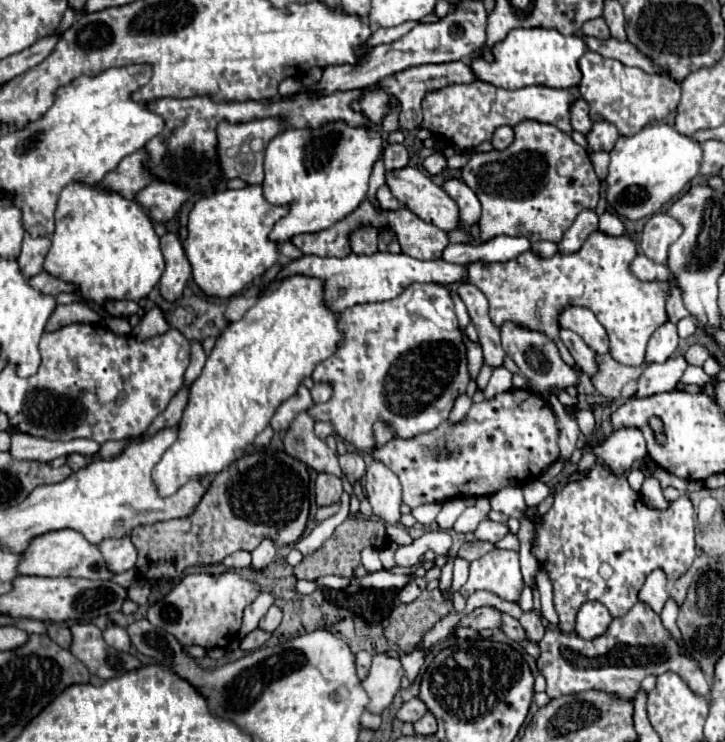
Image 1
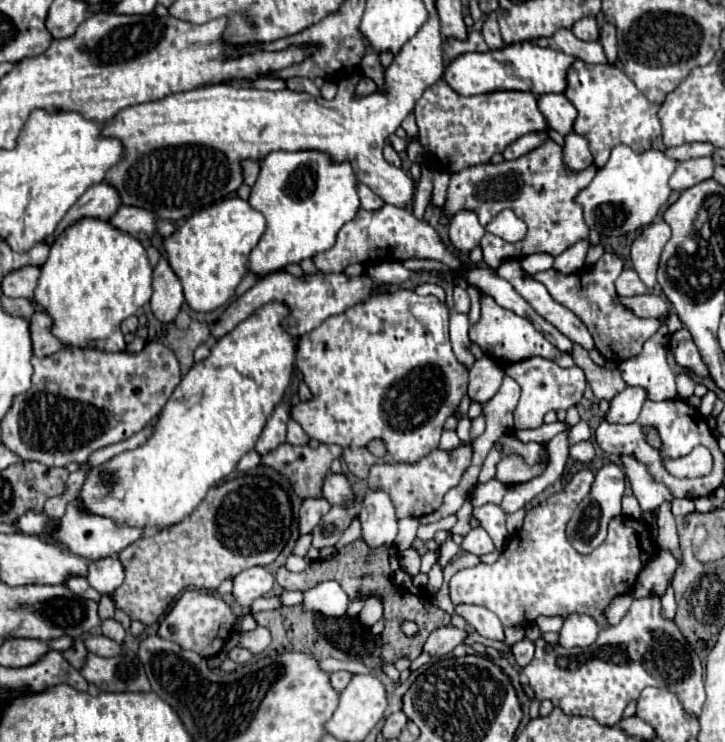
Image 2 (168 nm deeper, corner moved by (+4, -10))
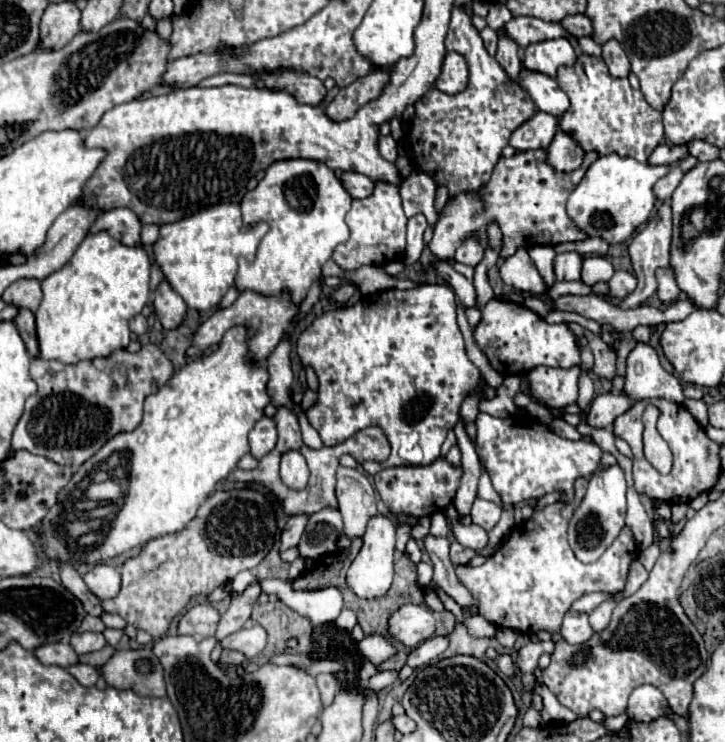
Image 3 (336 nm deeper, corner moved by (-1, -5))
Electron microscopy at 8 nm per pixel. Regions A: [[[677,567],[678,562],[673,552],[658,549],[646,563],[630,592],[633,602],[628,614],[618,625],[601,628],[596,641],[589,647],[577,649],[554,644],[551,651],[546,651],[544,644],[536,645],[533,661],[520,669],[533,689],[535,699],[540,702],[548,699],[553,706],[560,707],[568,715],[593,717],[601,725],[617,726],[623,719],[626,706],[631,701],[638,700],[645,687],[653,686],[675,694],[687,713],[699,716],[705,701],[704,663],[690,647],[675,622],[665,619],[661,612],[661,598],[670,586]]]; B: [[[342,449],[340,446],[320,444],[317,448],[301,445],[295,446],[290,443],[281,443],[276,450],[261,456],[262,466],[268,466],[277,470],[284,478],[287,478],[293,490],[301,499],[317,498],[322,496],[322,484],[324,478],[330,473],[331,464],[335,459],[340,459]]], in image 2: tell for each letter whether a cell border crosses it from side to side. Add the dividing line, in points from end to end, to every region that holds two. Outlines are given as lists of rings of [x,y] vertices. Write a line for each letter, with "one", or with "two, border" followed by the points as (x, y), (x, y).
A: two, border (660, 598), (657, 595), (649, 595), (644, 598), (633, 599)
B: one

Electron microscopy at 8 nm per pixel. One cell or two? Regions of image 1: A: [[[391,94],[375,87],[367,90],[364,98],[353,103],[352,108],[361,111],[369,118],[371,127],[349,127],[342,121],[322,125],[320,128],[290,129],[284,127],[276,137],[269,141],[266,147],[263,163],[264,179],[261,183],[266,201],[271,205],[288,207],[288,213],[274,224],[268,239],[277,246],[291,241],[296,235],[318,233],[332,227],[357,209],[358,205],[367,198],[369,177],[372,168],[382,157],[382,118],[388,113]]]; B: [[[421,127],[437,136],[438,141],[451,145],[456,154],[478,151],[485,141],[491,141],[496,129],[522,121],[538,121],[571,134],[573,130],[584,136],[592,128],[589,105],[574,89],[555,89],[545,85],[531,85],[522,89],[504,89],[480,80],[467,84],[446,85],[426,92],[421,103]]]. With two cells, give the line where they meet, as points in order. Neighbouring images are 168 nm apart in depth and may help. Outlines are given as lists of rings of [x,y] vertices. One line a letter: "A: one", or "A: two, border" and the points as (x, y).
A: one
B: two, border (578, 95), (569, 105), (569, 125), (572, 130)

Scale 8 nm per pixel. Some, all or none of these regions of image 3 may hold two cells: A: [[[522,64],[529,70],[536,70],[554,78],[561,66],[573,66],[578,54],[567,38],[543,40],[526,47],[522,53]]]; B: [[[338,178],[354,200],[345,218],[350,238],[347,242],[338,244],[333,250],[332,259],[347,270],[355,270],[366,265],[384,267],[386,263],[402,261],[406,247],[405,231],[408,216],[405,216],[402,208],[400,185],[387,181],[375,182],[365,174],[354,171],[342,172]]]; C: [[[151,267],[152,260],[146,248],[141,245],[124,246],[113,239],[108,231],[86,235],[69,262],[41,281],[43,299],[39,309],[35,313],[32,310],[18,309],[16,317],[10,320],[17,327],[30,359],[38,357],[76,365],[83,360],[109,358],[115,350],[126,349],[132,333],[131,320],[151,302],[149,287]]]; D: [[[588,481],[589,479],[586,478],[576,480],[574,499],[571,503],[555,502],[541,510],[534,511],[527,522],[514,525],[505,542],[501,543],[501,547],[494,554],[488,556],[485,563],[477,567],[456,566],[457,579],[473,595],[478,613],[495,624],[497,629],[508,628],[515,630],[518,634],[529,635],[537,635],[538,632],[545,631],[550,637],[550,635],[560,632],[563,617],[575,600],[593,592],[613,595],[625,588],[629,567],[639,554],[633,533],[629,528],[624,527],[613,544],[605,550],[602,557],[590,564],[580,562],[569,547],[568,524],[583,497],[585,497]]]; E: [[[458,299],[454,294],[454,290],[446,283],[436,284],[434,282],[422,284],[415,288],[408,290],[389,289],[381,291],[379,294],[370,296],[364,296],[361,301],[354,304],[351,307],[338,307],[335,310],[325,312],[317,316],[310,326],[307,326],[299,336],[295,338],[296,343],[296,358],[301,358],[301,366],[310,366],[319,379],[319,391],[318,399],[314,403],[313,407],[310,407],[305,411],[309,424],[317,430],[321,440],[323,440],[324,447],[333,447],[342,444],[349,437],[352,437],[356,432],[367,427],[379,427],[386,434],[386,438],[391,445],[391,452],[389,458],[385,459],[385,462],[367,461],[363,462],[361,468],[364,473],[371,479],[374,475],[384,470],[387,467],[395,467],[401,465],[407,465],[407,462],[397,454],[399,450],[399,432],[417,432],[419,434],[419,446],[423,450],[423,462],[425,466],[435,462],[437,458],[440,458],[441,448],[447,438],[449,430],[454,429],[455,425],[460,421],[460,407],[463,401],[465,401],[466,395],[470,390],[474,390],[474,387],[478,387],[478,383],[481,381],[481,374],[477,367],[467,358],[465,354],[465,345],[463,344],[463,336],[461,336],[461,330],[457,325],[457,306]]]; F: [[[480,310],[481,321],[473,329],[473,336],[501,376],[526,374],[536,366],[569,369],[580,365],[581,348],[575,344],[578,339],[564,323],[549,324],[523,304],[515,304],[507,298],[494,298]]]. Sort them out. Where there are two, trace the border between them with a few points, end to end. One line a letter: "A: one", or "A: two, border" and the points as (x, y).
A: one
B: two, border (375, 182), (372, 192), (368, 196), (354, 199)
C: two, border (34, 313), (36, 341), (39, 349), (38, 356)
D: one
E: one
F: one

